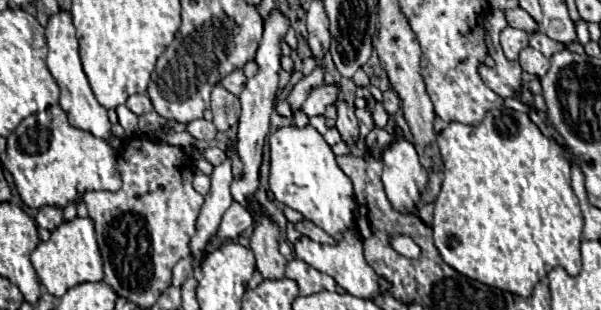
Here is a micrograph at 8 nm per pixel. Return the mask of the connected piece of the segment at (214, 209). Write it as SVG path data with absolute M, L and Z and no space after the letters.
M228 156L226 162L216 166L212 172L212 188L206 194L206 202L200 212L200 220L196 224L196 236L192 238L192 254L200 254L206 248L224 212L228 210L228 204L232 204L230 182L232 182L232 172L230 172L230 156Z

